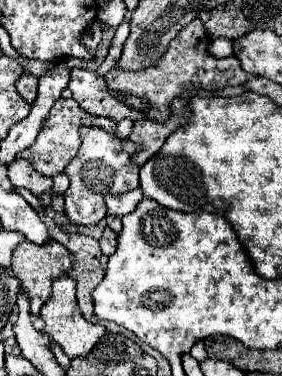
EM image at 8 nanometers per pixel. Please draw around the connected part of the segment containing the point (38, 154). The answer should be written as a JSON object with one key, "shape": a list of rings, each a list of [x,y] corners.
{"shape":[[[60,97],[50,113],[48,113],[48,121],[44,121],[44,129],[40,129],[34,145],[30,145],[28,149],[24,149],[18,157],[24,157],[28,161],[32,161],[32,167],[42,173],[42,175],[58,175],[64,171],[64,167],[76,157],[78,153],[78,145],[80,145],[80,133],[78,133],[78,127],[80,125],[96,125],[96,127],[102,127],[106,129],[108,133],[114,133],[116,125],[110,121],[110,119],[104,119],[104,117],[90,117],[86,111],[80,109],[80,105],[76,105],[74,99],[64,99]]]}

